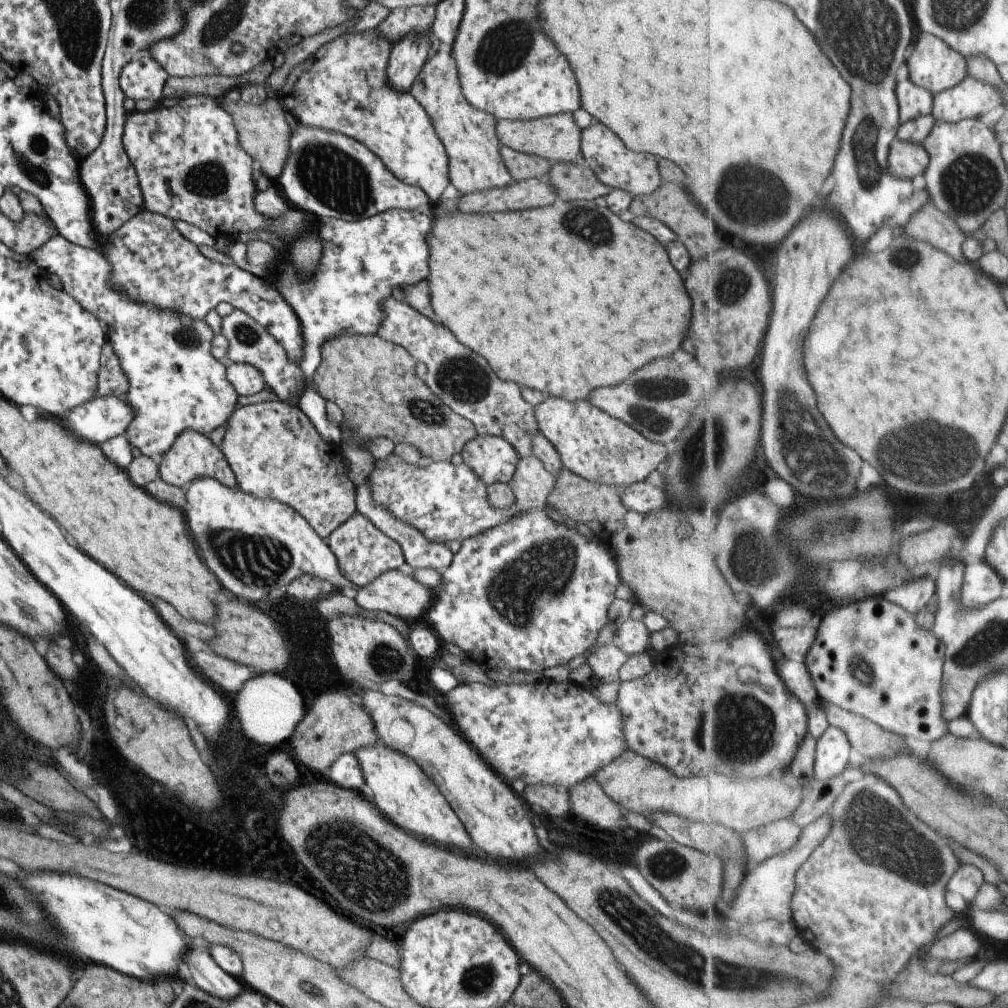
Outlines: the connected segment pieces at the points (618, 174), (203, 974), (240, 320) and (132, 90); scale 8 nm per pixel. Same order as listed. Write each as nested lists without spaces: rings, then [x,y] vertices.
[[[592,120],[587,128],[579,130],[579,152],[582,165],[587,168],[592,176],[601,184],[621,189],[632,196],[651,194],[661,183],[661,178],[655,166],[655,158],[649,154],[639,154],[627,150],[625,145],[606,126],[601,126],[597,120]]]
[[[186,939],[185,942],[187,946],[181,954],[181,962],[187,965],[195,986],[205,994],[217,996],[221,1000],[237,998],[244,986],[240,979],[225,974],[207,950],[192,944],[190,939]]]
[[[234,308],[225,318],[221,318],[220,334],[227,340],[227,358],[229,358],[230,363],[253,366],[261,374],[263,382],[273,390],[279,401],[287,402],[289,396],[293,398],[293,396],[301,396],[303,394],[305,380],[298,365],[288,363],[281,344],[258,322],[247,316],[245,312]]]
[[[142,52],[131,59],[119,73],[118,84],[123,96],[131,100],[161,100],[161,89],[167,73],[149,54]]]

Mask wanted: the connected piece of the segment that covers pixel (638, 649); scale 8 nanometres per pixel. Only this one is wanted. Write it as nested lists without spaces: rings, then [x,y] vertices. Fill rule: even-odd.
[[[628,618],[616,627],[612,636],[612,643],[627,657],[647,652],[649,633],[642,620]]]

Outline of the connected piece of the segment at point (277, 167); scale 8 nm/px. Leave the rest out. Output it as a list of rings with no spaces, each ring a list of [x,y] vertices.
[[[225,96],[217,101],[217,106],[227,112],[231,122],[233,122],[239,146],[245,151],[245,154],[253,159],[253,162],[259,164],[262,175],[269,181],[275,182],[275,178],[277,178],[277,174],[281,174],[283,164],[285,164],[289,154],[289,125],[285,121],[284,111],[276,98],[267,97],[260,104],[249,104],[241,99],[233,102]]]

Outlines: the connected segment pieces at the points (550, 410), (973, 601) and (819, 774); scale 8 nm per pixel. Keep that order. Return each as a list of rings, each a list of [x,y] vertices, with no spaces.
[[[547,396],[534,406],[534,418],[539,433],[559,454],[561,467],[589,482],[626,487],[643,481],[667,456],[665,445],[647,440],[586,400],[566,402],[563,398]]]
[[[986,561],[967,565],[961,590],[961,606],[975,610],[999,600],[1003,594],[1003,583],[998,572]]]
[[[830,725],[825,734],[818,739],[814,776],[817,780],[829,782],[841,776],[847,768],[851,741],[839,726]]]

